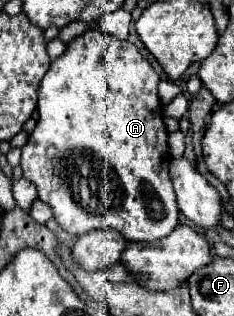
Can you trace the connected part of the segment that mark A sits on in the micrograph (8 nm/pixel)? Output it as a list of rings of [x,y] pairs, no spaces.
[[[94,28],[88,30],[84,36],[74,38],[72,42],[66,44],[66,52],[56,58],[48,72],[44,74],[40,88],[38,88],[38,124],[34,128],[34,132],[30,134],[28,144],[22,148],[22,170],[24,170],[24,178],[30,180],[32,184],[36,184],[38,188],[38,196],[42,202],[50,204],[54,210],[54,220],[68,230],[74,236],[82,236],[90,230],[96,228],[112,228],[116,232],[120,232],[126,240],[134,242],[134,240],[142,240],[142,242],[152,242],[152,240],[160,240],[166,238],[176,226],[178,226],[178,204],[176,204],[176,196],[174,196],[174,188],[172,188],[172,180],[168,174],[168,160],[162,160],[168,154],[168,130],[164,126],[164,118],[162,118],[162,104],[160,98],[156,94],[158,88],[158,74],[154,72],[154,68],[148,64],[148,60],[136,50],[134,44],[130,44],[128,40],[116,40],[112,36],[108,36],[102,28]]]

